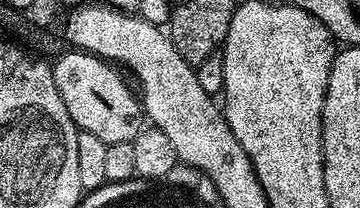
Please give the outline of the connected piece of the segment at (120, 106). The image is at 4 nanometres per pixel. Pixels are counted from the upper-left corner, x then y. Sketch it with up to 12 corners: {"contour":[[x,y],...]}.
{"contour":[[68,49],[54,85],[77,129],[131,143],[142,104],[107,59]]}

